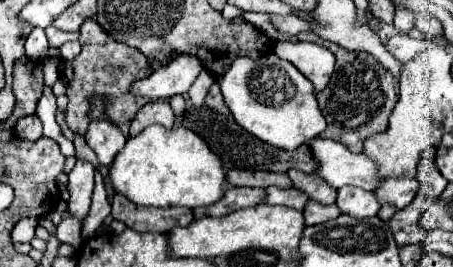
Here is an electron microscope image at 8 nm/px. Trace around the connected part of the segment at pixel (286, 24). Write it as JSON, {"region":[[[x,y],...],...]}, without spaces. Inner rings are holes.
{"region":[[[271,16],[273,24],[283,30],[285,34],[299,34],[299,32],[313,32],[311,24],[307,24],[305,20],[299,20],[295,16]]]}

